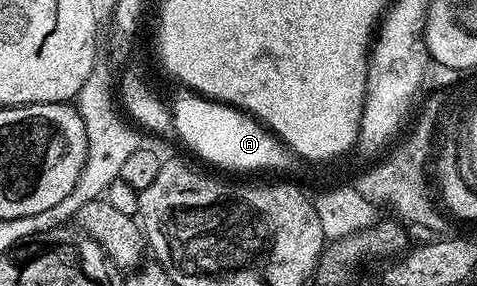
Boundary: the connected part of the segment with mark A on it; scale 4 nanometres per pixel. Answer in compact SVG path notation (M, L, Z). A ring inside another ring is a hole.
M193 91L193 93L195 93L195 99L173 99L173 114L175 118L175 132L178 139L183 140L197 156L204 157L209 164L220 165L223 169L279 169L282 165L287 165L293 160L292 154L288 150L288 143L283 140L278 130L271 126L271 121L256 112L254 107L249 106L249 104L242 104L240 101L223 101L223 105L219 107L219 103L213 103L211 92Z

